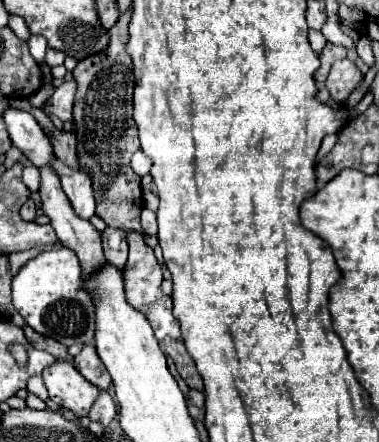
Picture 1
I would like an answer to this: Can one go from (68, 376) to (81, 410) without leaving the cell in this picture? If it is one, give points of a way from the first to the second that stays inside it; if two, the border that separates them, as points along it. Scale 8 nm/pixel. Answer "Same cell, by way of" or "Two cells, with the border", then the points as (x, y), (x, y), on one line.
Same cell, by way of (63, 386)

